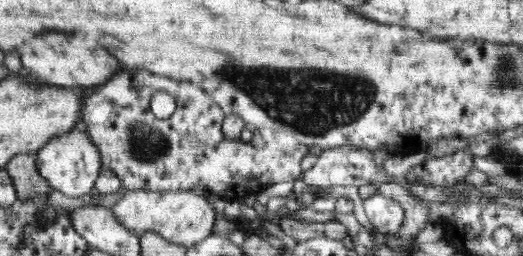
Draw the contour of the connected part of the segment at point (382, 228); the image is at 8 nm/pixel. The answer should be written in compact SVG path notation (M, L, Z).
M380 192L371 195L363 203L368 220L377 232L384 235L396 234L403 225L404 217L407 216L403 203Z

